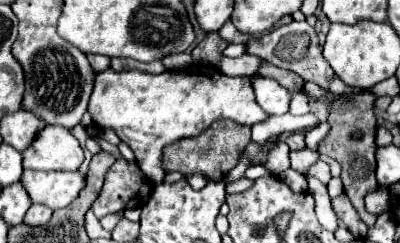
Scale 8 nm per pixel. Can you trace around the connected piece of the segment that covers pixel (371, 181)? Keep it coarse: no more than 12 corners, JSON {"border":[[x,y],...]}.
{"border":[[360,91],[330,103],[324,151],[342,165],[344,193],[372,227],[364,195],[378,187],[378,97]]}

